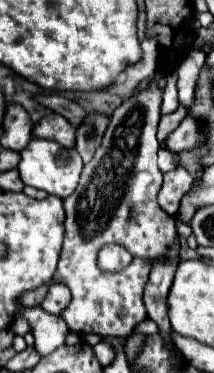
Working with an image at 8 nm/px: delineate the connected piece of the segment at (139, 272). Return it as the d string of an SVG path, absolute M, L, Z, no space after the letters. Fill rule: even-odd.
M152 83L146 91L142 91L136 97L130 97L112 113L102 145L96 149L92 161L84 165L76 191L68 199L64 199L66 235L58 269L50 279L50 283L20 297L20 305L32 307L38 305L40 299L44 299L46 291L54 283L66 285L72 293L72 301L60 313L60 319L64 319L64 323L72 333L128 337L134 325L150 317L158 323L160 335L168 339L168 343L172 343L170 339L172 327L168 321L166 297L172 287L174 271L180 259L178 259L178 243L174 245L176 219L160 211L160 205L156 203L156 193L160 189L162 179L162 173L156 165L156 153L160 149L160 143L156 139L156 129L160 121L160 95L162 89L158 89ZM138 173L152 175L152 185L148 185L144 201L132 199L132 179ZM110 243L124 245L134 255L134 261L120 271L102 271L96 265L98 251ZM166 255L168 263L156 261L156 271L148 271L144 263L136 263L136 259L166 259ZM142 291L144 291L144 303L142 303Z

